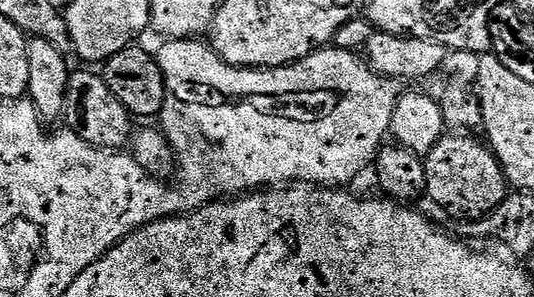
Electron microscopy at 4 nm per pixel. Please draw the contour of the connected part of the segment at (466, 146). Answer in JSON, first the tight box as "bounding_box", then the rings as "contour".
{"bounding_box":[425,133,509,221],"contour":[[[449,133],[425,155],[428,198],[449,216],[465,221],[479,221],[490,216],[509,192],[507,177],[500,161],[482,140],[463,133]]]}

